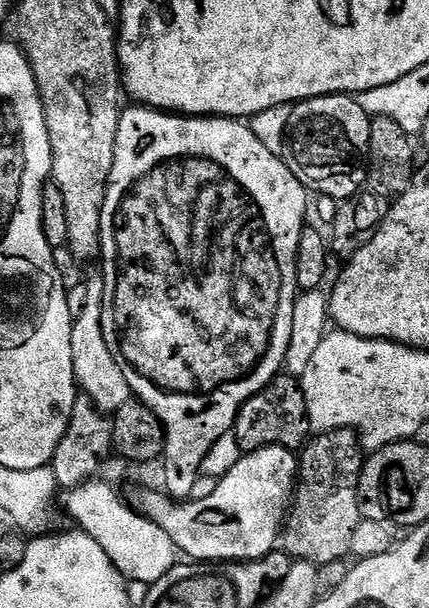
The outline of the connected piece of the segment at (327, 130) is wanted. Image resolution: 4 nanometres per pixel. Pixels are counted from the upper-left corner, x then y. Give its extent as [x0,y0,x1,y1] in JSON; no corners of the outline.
[287,94,373,200]

